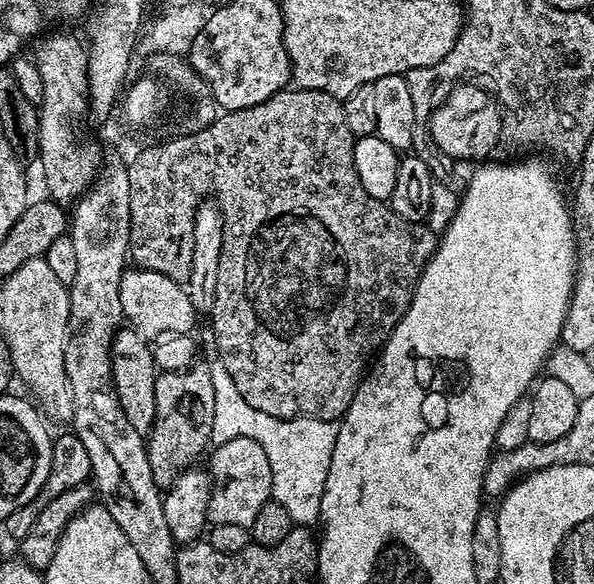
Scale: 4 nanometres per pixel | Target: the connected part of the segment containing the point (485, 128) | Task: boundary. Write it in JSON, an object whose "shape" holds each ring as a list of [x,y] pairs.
{"shape":[[[463,82],[461,84],[457,84],[454,86],[454,88],[451,89],[449,95],[446,96],[445,102],[440,105],[440,107],[437,108],[437,110],[433,113],[433,115],[430,118],[429,126],[430,126],[430,135],[432,136],[434,140],[435,147],[438,148],[441,152],[445,153],[446,156],[449,156],[452,160],[458,161],[458,160],[478,160],[474,162],[482,162],[486,159],[489,159],[491,156],[489,156],[496,148],[500,136],[502,134],[502,118],[500,116],[502,115],[501,107],[499,106],[498,102],[495,100],[495,97],[485,89],[482,89],[477,84],[473,82]]]}

